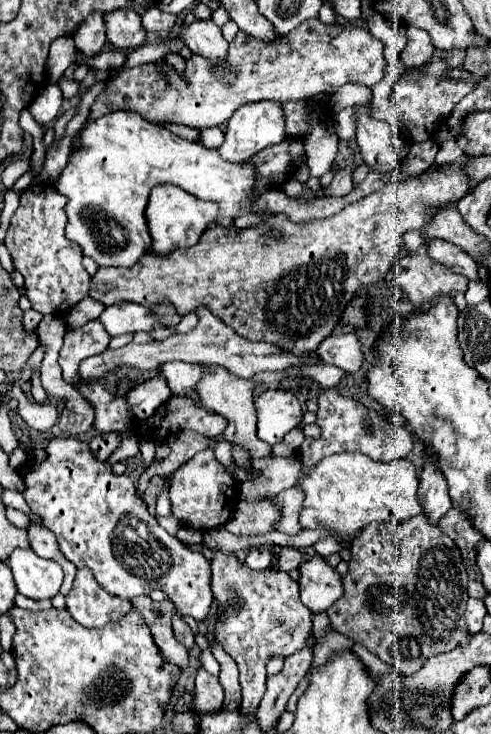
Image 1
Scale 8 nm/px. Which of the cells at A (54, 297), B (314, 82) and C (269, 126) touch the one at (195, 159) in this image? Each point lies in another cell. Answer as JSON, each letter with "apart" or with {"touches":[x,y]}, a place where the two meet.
{"A":{"touches":[66,220]},"B":{"touches":[128,110]},"C":{"touches":[226,160]}}

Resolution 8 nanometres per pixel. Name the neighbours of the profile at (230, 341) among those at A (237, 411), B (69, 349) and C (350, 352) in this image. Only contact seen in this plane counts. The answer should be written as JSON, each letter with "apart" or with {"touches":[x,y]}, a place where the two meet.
{"A":{"touches":[227,369]},"B":{"touches":[85,358]},"C":{"touches":[317,357]}}

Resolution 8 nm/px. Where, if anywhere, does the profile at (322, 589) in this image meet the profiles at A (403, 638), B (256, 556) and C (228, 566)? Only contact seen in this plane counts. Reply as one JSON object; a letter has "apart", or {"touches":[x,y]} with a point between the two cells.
{"A":{"touches":[341,596]},"B":"apart","C":{"touches":[301,600]}}

